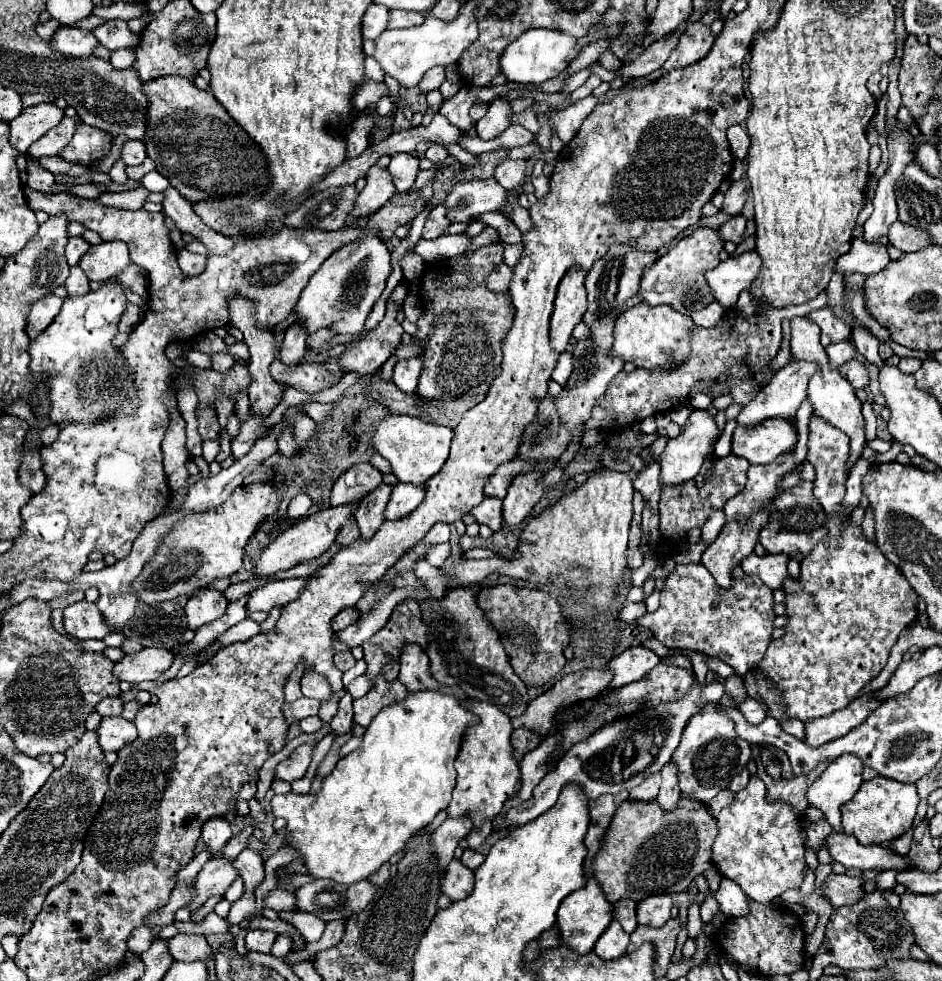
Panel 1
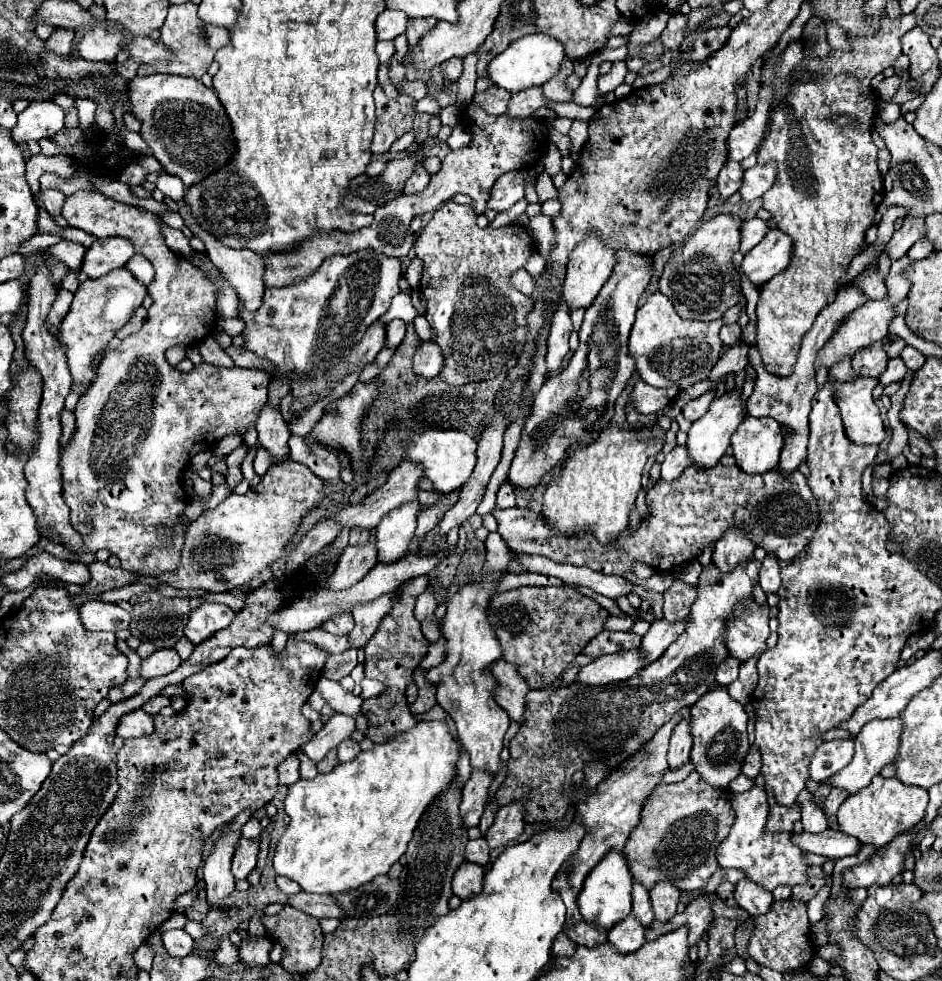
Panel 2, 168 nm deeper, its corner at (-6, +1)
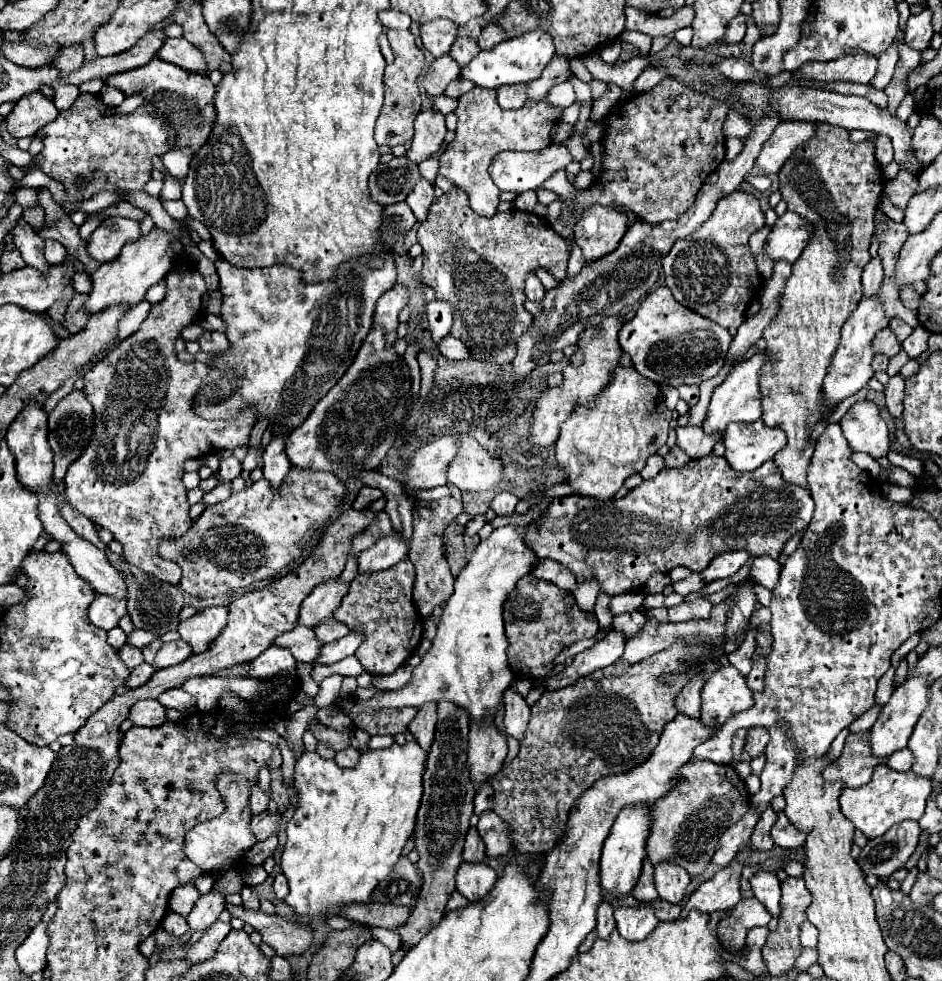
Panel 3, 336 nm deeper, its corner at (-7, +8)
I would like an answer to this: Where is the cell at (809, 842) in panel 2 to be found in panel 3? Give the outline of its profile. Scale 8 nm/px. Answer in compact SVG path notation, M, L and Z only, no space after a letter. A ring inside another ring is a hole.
M778 812L778 820L774 822L774 826L770 830L770 836L772 836L772 840L774 840L776 846L782 846L786 850L796 850L806 840L806 834L800 832L800 830L796 830L790 824L790 820L786 818L784 812Z

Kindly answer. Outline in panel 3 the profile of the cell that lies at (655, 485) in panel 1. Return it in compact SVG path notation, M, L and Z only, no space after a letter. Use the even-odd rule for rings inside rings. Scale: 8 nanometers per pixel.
M684 426L676 428L678 446L690 456L690 458L702 458L708 456L718 442L718 434L706 434L702 426Z

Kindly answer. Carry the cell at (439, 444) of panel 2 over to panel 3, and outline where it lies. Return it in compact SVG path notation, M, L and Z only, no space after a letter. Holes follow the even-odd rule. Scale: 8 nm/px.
M470 434L458 436L460 436L460 454L448 468L448 480L460 490L472 492L494 490L500 484L504 470L500 458L494 452L482 448Z

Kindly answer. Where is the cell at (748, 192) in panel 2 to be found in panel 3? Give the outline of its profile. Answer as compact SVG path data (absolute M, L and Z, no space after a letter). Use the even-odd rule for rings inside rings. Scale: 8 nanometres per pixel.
M782 120L774 134L764 142L760 156L756 158L756 166L762 174L770 176L778 172L790 154L804 142L808 142L816 134L816 122L790 122Z

